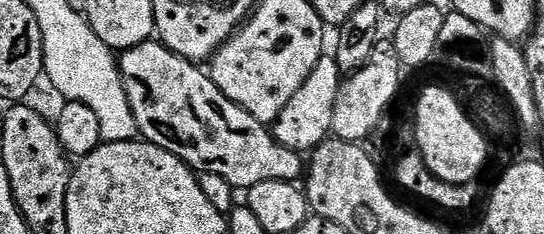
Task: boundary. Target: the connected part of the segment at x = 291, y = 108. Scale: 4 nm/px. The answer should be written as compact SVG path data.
M322 54L315 70L311 70L307 82L303 82L303 86L295 90L295 98L291 98L287 106L283 106L279 118L273 121L273 137L283 146L287 146L287 150L302 154L312 153L314 148L330 139L335 118L335 98L339 98L342 79L343 73L337 65L336 55Z

